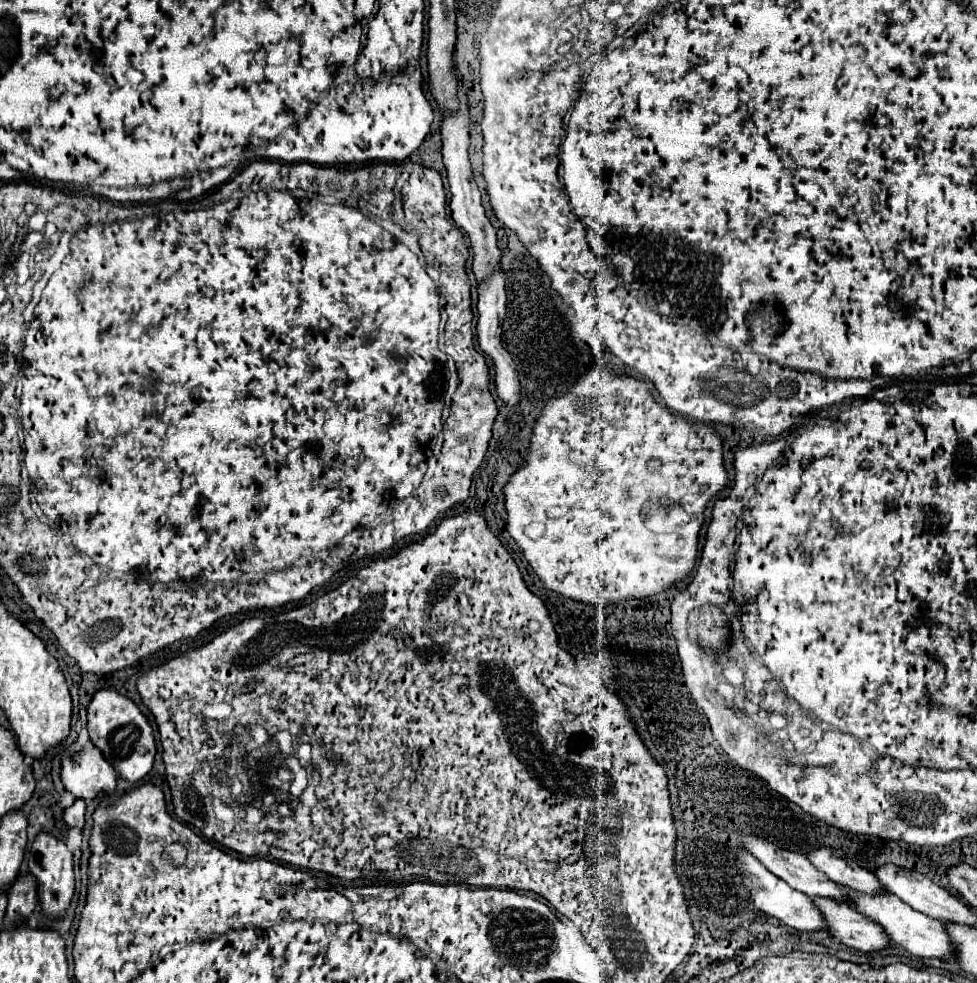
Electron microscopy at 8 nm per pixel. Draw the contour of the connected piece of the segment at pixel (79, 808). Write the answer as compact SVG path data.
M75 800L75 804L63 812L63 820L69 828L79 828L81 830L85 826L85 802Z

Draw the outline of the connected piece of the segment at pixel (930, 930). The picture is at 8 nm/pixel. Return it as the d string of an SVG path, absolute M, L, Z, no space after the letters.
M847 888L849 892L849 902L853 904L853 908L863 914L865 918L873 920L875 924L879 924L885 934L889 936L891 944L905 948L907 952L921 956L921 958L945 958L945 956L953 956L953 946L951 940L945 936L943 924L939 920L933 920L917 910L913 910L911 906L907 906L903 900L899 900L895 894L891 892L879 892L879 894L865 894L865 892L857 892Z

